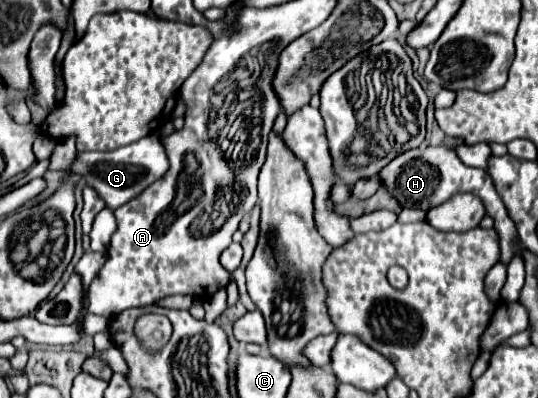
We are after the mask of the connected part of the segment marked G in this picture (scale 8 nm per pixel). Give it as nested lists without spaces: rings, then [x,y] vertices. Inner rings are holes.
[[[155,133],[147,135],[145,139],[141,139],[137,143],[115,149],[115,151],[79,153],[77,161],[71,167],[71,171],[83,175],[85,183],[91,185],[105,199],[105,205],[111,211],[119,209],[121,205],[129,203],[133,197],[143,193],[145,187],[149,187],[153,181],[157,181],[161,175],[165,175],[167,169],[169,169],[169,159],[167,159],[165,147],[161,145],[161,139]]]

